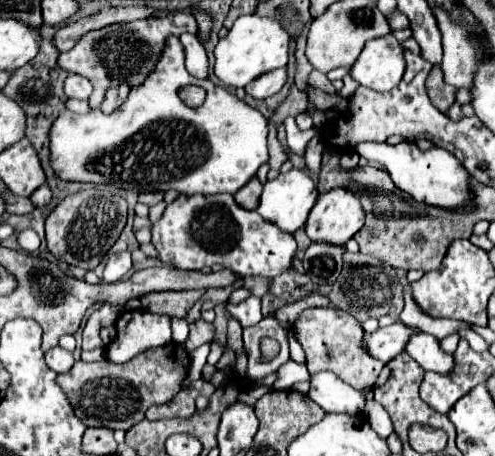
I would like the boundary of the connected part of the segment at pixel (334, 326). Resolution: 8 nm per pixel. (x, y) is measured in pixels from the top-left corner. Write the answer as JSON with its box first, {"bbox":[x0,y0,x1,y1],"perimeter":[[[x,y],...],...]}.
{"bbox":[293,307,383,391],"perimeter":[[[331,307],[305,309],[297,317],[293,327],[295,327],[297,339],[305,351],[305,363],[307,363],[309,373],[333,371],[335,375],[339,375],[345,383],[349,383],[357,391],[363,391],[363,389],[375,385],[375,381],[383,369],[383,363],[373,357],[367,357],[365,349],[361,347],[365,331],[361,329],[361,323],[355,321],[349,313],[331,309]]]}

